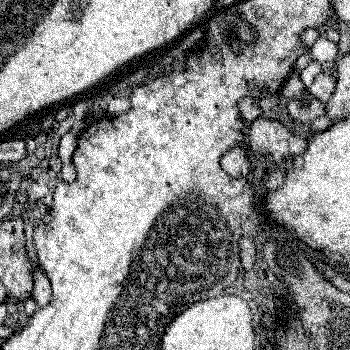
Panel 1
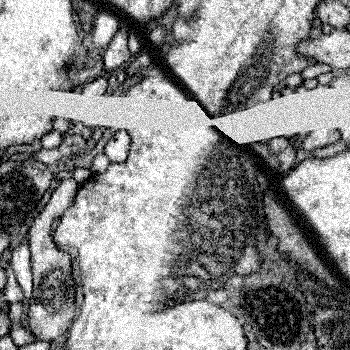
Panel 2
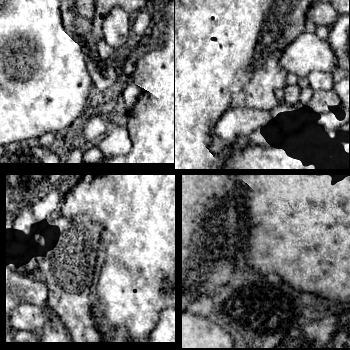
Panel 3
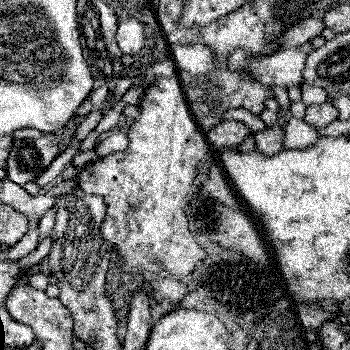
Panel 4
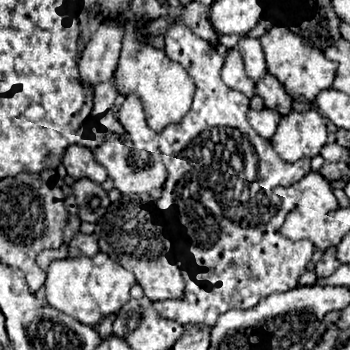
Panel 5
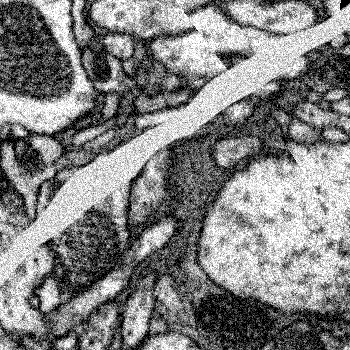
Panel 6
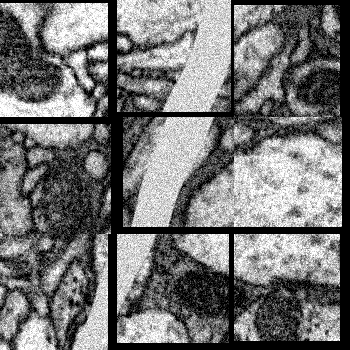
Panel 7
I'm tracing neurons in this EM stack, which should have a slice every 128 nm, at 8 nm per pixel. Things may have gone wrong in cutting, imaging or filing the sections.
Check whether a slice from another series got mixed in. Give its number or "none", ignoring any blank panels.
5

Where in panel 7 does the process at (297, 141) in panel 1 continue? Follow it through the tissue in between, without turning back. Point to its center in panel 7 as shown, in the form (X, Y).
(233, 138)

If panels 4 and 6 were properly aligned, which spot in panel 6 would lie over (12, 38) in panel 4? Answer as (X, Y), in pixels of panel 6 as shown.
(2, 46)

